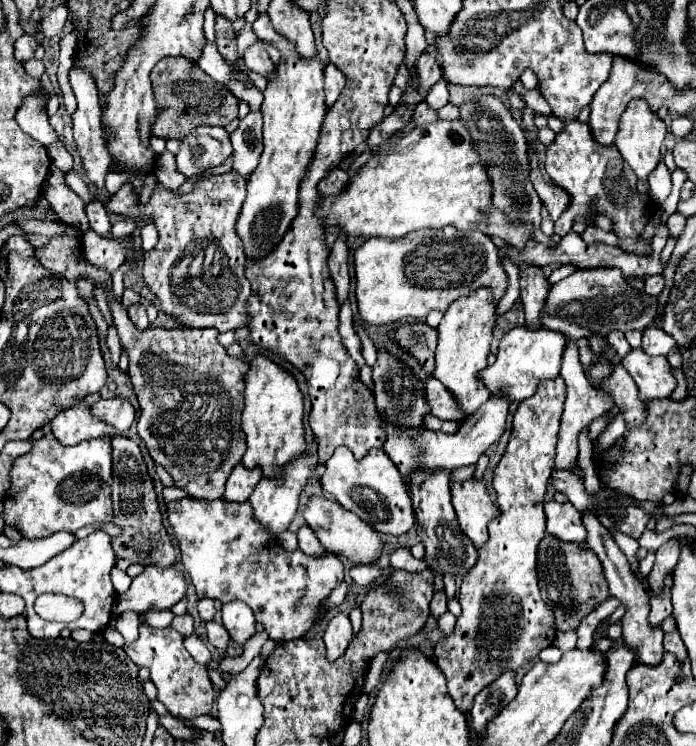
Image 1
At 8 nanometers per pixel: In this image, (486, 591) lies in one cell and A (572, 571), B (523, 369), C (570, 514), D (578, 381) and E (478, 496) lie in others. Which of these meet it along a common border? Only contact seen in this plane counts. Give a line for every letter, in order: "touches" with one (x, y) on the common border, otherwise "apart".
A: touches (539, 586)
B: touches (538, 387)
C: touches (544, 517)
D: touches (560, 418)
E: touches (487, 526)

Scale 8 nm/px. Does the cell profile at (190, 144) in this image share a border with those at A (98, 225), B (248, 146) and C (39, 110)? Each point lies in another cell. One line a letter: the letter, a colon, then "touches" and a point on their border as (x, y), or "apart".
A: apart
B: touches (231, 145)
C: apart

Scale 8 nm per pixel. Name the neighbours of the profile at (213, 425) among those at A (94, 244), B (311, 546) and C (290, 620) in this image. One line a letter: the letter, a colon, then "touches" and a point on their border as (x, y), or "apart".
A: touches (98, 267)
B: apart
C: touches (204, 498)

